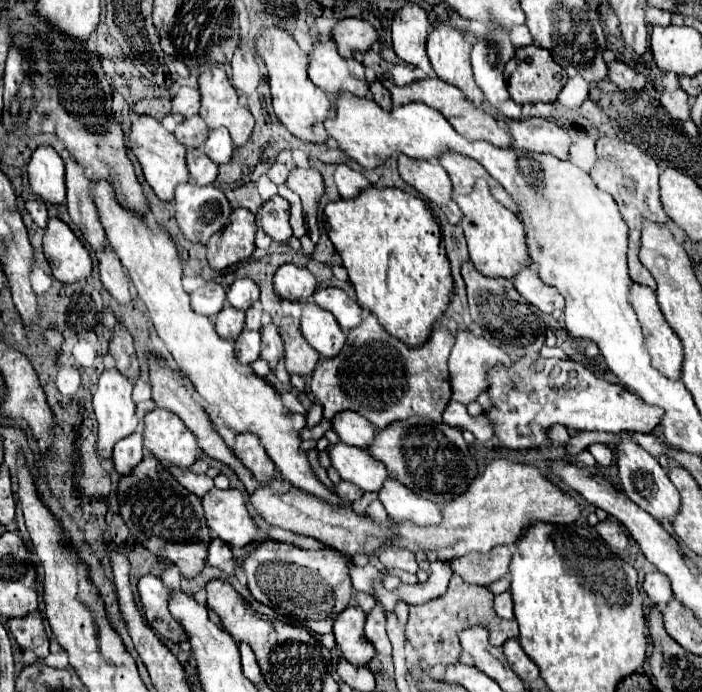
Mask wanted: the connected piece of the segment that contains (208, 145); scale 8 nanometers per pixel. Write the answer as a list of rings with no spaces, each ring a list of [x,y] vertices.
[[[217,128],[209,132],[207,142],[203,144],[203,152],[215,162],[215,164],[225,164],[231,160],[233,154],[233,142],[231,136],[225,128]]]

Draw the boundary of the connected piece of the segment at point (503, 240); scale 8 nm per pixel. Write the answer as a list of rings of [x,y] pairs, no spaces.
[[[485,182],[477,184],[471,194],[453,196],[453,198],[463,210],[461,228],[467,238],[473,266],[483,276],[489,278],[499,278],[499,276],[513,278],[529,262],[529,250],[527,250],[527,240],[525,240],[525,230],[521,220],[489,194],[489,186]]]

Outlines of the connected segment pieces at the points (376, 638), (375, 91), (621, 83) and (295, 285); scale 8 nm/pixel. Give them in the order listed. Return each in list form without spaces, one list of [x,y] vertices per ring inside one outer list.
[[[375,606],[373,612],[367,614],[365,636],[369,642],[373,642],[373,646],[379,654],[391,656],[391,642],[389,642],[387,632],[385,632],[385,610],[383,610],[383,606]]]
[[[373,82],[373,84],[371,84],[371,94],[373,94],[373,100],[375,100],[383,110],[391,110],[391,108],[393,108],[391,98],[389,98],[389,92],[387,92],[387,88],[385,88],[381,82]]]
[[[609,62],[609,80],[619,86],[621,90],[643,90],[645,86],[645,76],[637,70],[633,70],[631,66],[623,64],[623,62]]]
[[[285,264],[275,272],[273,286],[275,286],[275,292],[285,300],[307,302],[317,290],[317,280],[307,268]]]

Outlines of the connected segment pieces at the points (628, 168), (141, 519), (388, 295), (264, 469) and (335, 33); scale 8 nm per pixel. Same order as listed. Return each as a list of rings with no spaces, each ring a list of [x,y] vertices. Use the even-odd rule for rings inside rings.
[[[603,136],[597,142],[597,164],[591,172],[591,178],[595,184],[609,192],[615,200],[625,224],[629,226],[629,250],[627,250],[627,264],[629,264],[629,274],[635,282],[647,284],[651,290],[655,290],[655,280],[653,276],[641,266],[639,262],[639,248],[641,248],[641,228],[645,220],[651,220],[655,224],[667,224],[669,216],[663,210],[663,204],[659,200],[659,168],[657,162],[647,156],[641,148],[637,148],[633,142],[627,142],[625,138],[615,138],[615,136]],[[625,178],[631,178],[635,182],[635,190],[625,188]]]
[[[147,456],[135,466],[135,470],[129,476],[123,476],[119,482],[119,508],[129,530],[151,554],[175,564],[185,578],[195,578],[203,570],[205,562],[209,562],[215,568],[221,568],[229,576],[235,574],[231,548],[219,538],[211,540],[201,500],[193,492],[185,490],[169,472],[159,468],[161,462],[155,456]]]
[[[371,186],[363,190],[355,200],[341,198],[337,202],[327,204],[325,218],[327,234],[335,244],[343,266],[349,272],[359,306],[371,310],[381,322],[381,326],[407,346],[421,346],[423,342],[427,342],[433,324],[443,316],[451,302],[449,294],[453,292],[453,276],[445,248],[441,244],[439,224],[427,210],[425,202],[399,188]]]
[[[237,434],[233,452],[253,472],[253,476],[259,482],[269,482],[273,478],[273,470],[275,470],[273,460],[265,454],[255,434]]]
[[[343,18],[333,26],[331,38],[343,58],[359,58],[377,40],[377,30],[367,20]]]

